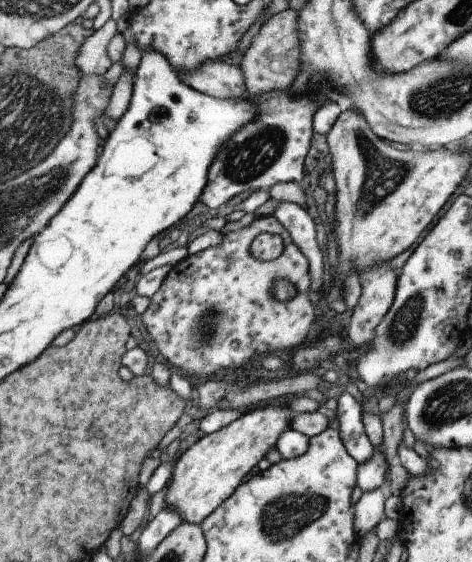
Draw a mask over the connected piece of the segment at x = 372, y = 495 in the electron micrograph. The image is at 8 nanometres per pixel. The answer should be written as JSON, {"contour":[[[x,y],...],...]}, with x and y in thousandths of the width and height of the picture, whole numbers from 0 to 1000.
{"contour":[[[803,868],[769,874],[748,899],[748,936],[758,957],[775,952],[805,923],[816,920],[814,884],[816,879]]]}

